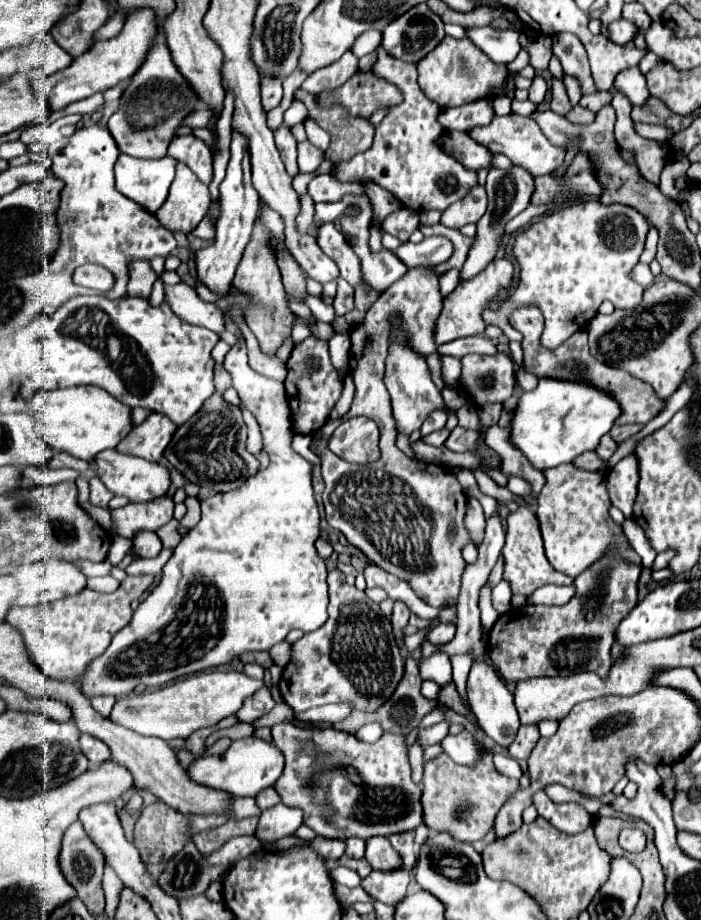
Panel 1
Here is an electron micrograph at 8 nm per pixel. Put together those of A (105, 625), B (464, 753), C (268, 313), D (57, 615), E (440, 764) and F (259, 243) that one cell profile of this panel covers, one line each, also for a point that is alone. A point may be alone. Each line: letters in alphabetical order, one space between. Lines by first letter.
A D
B
C F
E

